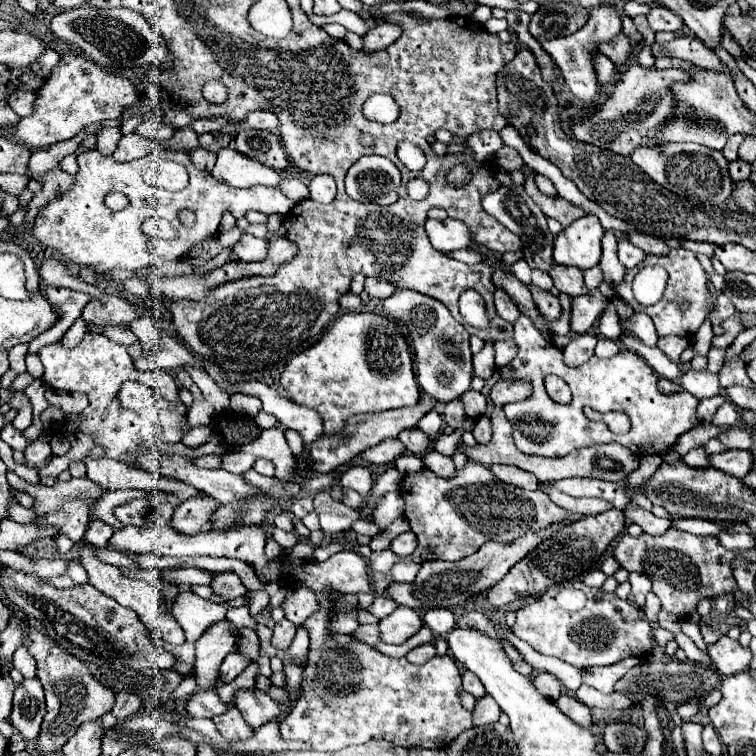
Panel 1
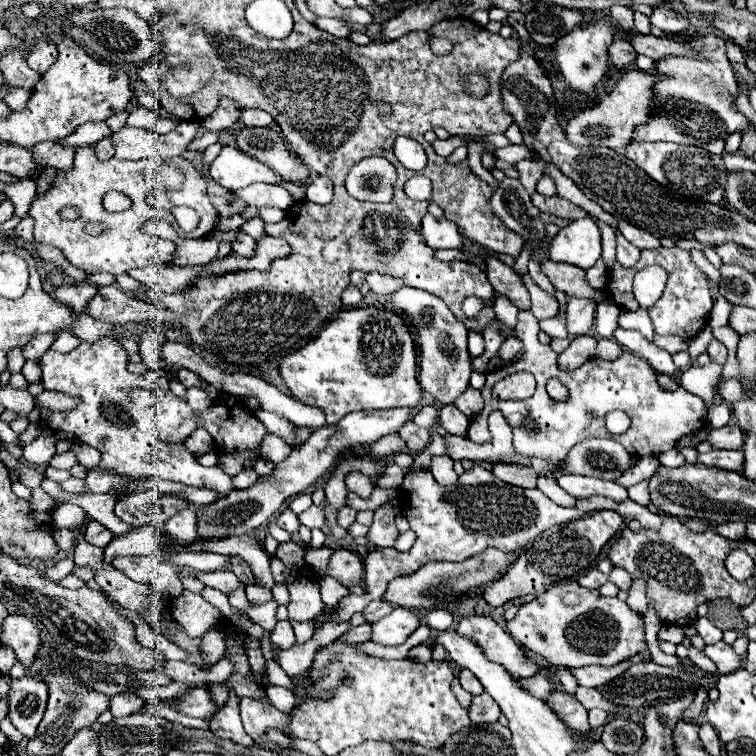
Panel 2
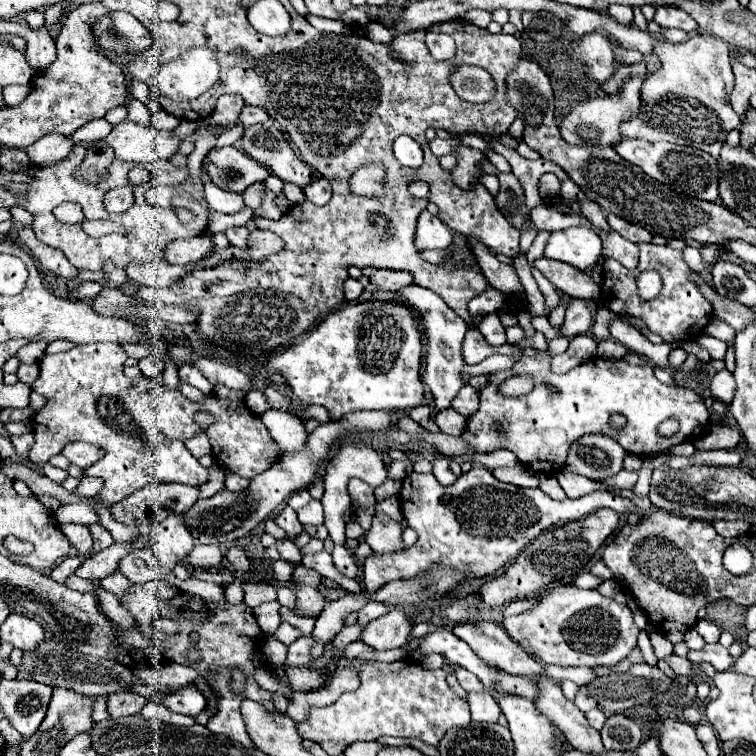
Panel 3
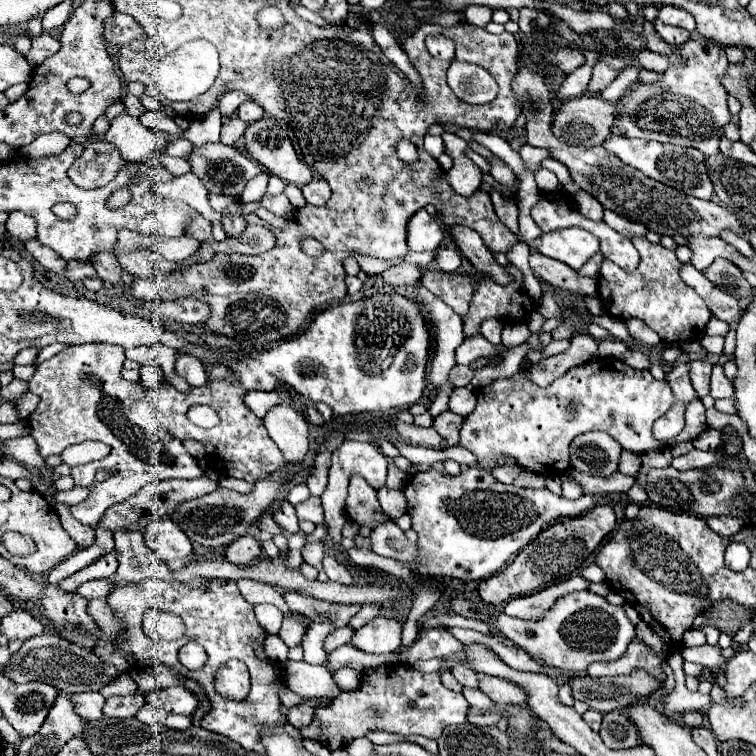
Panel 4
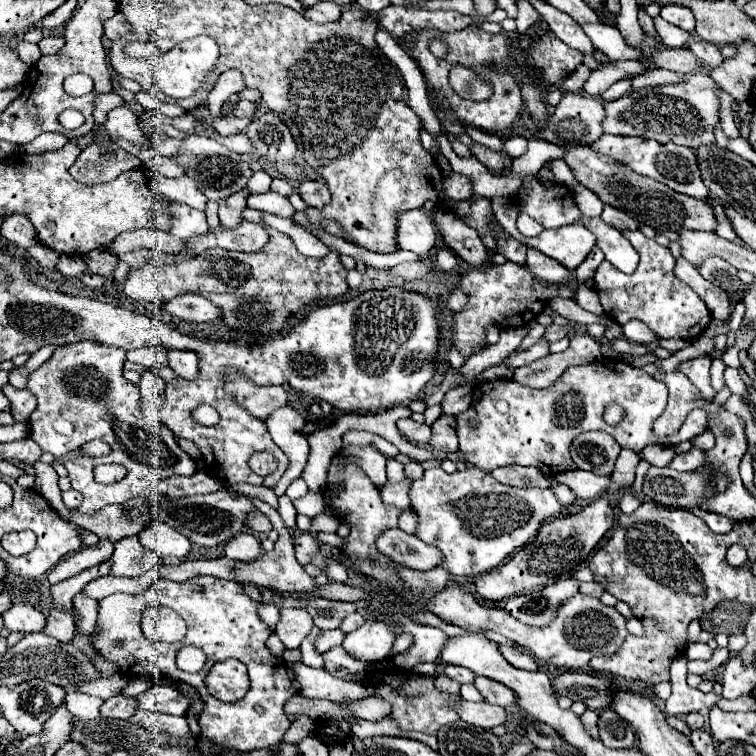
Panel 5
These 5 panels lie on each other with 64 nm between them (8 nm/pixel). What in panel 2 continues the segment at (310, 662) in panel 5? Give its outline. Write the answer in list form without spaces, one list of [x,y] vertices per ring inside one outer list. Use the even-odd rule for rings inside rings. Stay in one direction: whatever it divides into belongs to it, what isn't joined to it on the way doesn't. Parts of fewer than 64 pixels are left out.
[[[474,464],[470,470],[466,470],[458,478],[458,482],[452,486],[440,486],[434,480],[432,472],[428,470],[408,472],[402,484],[402,510],[410,522],[410,528],[418,536],[414,546],[408,552],[398,552],[390,548],[376,548],[368,552],[368,556],[364,558],[366,594],[344,596],[338,602],[338,608],[334,612],[320,614],[318,626],[324,626],[326,622],[336,622],[336,624],[348,622],[350,616],[354,612],[362,612],[370,600],[382,598],[390,580],[398,576],[408,576],[430,560],[462,562],[466,558],[482,554],[490,546],[500,548],[502,552],[516,552],[520,548],[526,548],[530,542],[534,542],[534,538],[540,536],[544,530],[582,518],[584,514],[594,510],[614,510],[622,514],[626,520],[636,518],[646,528],[660,526],[660,514],[652,514],[648,508],[632,502],[630,498],[624,502],[616,502],[606,496],[590,496],[590,498],[578,500],[576,506],[572,508],[564,508],[554,504],[538,488],[526,490],[526,488],[518,488],[512,484],[504,484],[502,480],[496,480],[496,476],[480,464]]]

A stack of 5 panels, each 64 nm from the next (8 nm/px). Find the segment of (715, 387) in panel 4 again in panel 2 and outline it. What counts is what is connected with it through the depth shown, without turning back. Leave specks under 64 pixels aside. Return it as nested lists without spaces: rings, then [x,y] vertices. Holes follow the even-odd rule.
[[[720,378],[718,386],[716,386],[716,392],[718,392],[718,396],[720,396],[726,404],[734,404],[736,400],[740,400],[742,386],[740,386],[740,382],[734,380],[734,378]]]

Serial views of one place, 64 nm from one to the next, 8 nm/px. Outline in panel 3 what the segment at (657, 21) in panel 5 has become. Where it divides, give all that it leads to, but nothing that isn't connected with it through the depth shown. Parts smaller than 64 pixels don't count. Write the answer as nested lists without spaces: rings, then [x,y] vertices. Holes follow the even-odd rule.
[[[662,28],[662,36],[664,36],[668,42],[674,42],[674,44],[688,40],[688,32],[676,30],[676,28]]]

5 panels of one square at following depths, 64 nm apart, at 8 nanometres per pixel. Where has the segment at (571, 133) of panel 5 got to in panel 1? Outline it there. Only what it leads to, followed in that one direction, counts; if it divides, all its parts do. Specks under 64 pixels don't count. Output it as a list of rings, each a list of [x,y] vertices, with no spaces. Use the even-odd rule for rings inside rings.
[[[638,64],[628,66],[628,70],[618,76],[612,96],[600,106],[596,114],[592,114],[582,122],[576,122],[572,126],[572,136],[578,142],[594,144],[601,150],[612,150],[622,156],[630,156],[636,148],[644,144],[656,144],[652,140],[644,140],[644,132],[668,120],[668,114],[674,108],[674,96],[670,92],[670,86],[672,82],[684,82],[684,80],[688,80],[688,76],[676,68],[656,70],[656,68],[642,68]]]

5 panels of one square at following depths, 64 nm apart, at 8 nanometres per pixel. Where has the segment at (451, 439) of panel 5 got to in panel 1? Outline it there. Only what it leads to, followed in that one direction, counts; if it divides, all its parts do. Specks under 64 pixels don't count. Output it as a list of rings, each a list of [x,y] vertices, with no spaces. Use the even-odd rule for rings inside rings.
[[[452,400],[452,402],[448,402],[448,404],[444,406],[444,420],[446,420],[446,424],[448,424],[452,430],[462,428],[464,418],[466,418],[466,416],[464,416],[464,406],[462,406],[460,400]]]

